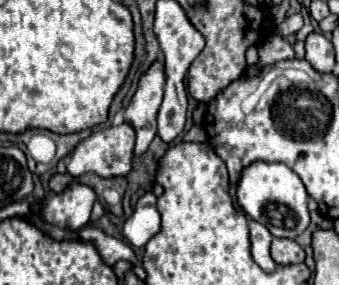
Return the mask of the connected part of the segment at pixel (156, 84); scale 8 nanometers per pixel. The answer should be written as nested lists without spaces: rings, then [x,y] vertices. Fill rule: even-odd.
[[[158,59],[140,77],[138,89],[136,89],[130,105],[126,107],[126,123],[130,123],[136,131],[134,155],[142,155],[158,131],[156,117],[158,117],[158,109],[162,105],[164,83],[166,83],[164,63]]]

